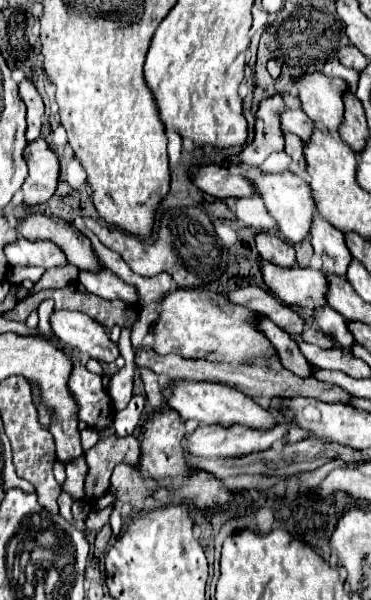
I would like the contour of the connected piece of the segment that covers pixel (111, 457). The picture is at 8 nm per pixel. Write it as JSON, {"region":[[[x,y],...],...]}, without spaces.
{"region":[[[110,436],[106,440],[100,440],[94,448],[86,452],[88,476],[84,492],[86,492],[86,502],[90,506],[94,506],[96,500],[108,492],[112,468],[116,464],[124,464],[126,454],[138,454],[136,436],[124,436],[124,438]]]}

